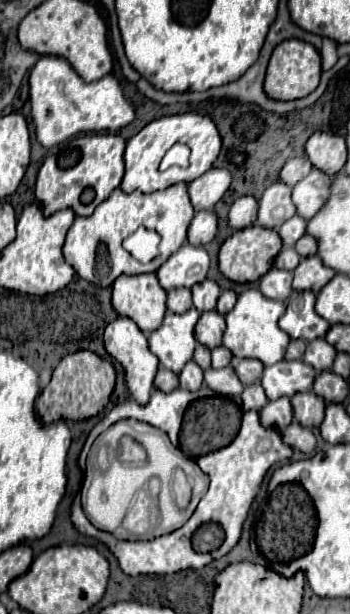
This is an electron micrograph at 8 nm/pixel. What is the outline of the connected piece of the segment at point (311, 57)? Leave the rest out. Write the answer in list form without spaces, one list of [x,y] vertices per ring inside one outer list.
[[[295,38],[283,40],[273,50],[273,56],[269,60],[265,76],[265,92],[273,100],[299,100],[317,88],[319,76],[321,76],[321,56],[315,50],[315,46]]]

